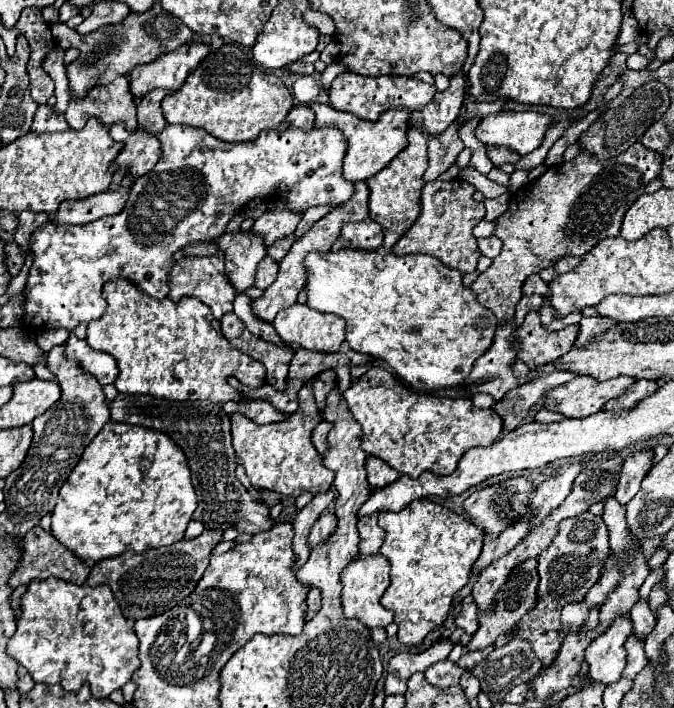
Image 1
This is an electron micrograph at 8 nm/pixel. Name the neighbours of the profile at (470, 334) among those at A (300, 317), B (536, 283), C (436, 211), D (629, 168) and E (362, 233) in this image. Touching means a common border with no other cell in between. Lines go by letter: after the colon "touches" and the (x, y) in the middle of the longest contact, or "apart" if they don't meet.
A: touches (332, 314)
B: apart
C: touches (432, 256)
D: touches (484, 305)
E: touches (360, 249)

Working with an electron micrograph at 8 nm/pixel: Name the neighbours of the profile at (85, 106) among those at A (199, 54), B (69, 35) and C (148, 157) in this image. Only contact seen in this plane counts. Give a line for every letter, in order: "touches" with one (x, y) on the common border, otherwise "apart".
A: touches (130, 91)
B: touches (97, 86)
C: touches (124, 126)

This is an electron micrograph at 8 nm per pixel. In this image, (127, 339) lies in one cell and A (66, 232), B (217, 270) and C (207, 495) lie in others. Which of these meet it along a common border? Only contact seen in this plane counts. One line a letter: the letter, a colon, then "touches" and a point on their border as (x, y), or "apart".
A: touches (131, 283)
B: touches (199, 301)
C: touches (170, 399)

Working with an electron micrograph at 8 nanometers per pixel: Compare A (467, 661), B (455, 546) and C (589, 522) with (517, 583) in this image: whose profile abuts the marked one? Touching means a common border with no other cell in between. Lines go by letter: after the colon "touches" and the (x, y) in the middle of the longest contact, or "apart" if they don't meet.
A: touches (482, 648)
B: apart
C: touches (536, 598)

